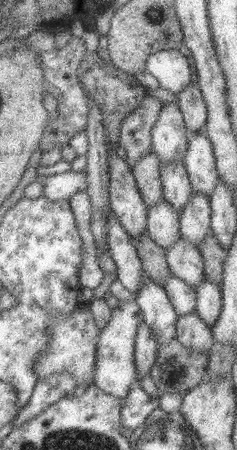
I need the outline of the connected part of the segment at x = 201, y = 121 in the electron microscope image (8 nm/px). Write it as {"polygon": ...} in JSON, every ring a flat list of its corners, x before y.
{"polygon":[[196,81,191,82,177,95,179,96,178,106,183,114,187,135,190,138,204,129,207,121,207,106]]}

